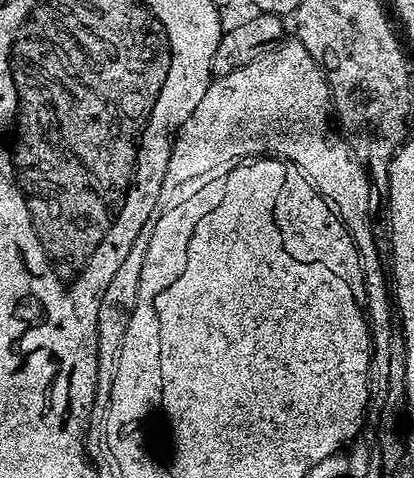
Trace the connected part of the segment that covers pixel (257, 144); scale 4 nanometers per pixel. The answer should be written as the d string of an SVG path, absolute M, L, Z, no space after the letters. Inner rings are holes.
M285 41L280 46L251 61L241 69L228 73L227 76L216 77L210 82L207 93L203 93L203 101L195 105L195 113L187 120L173 140L171 157L167 161L167 170L163 175L162 188L156 198L155 207L151 209L146 224L135 237L135 245L131 245L131 253L123 265L115 273L111 285L107 285L103 297L99 301L99 321L97 322L97 396L93 402L93 419L104 420L108 413L108 403L111 397L112 379L115 377L117 358L123 345L124 334L127 333L128 322L131 321L132 311L135 309L136 297L139 295L139 281L142 272L144 254L147 252L148 241L155 229L155 224L164 215L180 210L183 201L187 201L201 187L209 184L219 176L226 175L237 162L260 156L268 147L274 147L276 158L286 159L294 163L305 172L310 183L317 188L317 192L328 199L335 208L337 216L345 223L353 244L361 258L361 285L363 288L363 307L367 312L367 322L371 328L371 344L382 351L391 347L391 337L395 334L395 307L391 302L391 287L387 282L387 271L381 268L381 259L377 256L379 240L373 235L375 220L373 220L373 187L369 183L369 174L365 167L355 157L355 153L345 142L345 136L335 129L335 112L333 109L333 95L329 91L329 82L321 66L303 49L303 45L296 41Z

